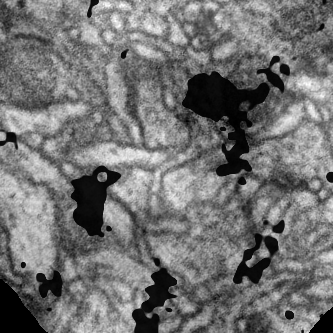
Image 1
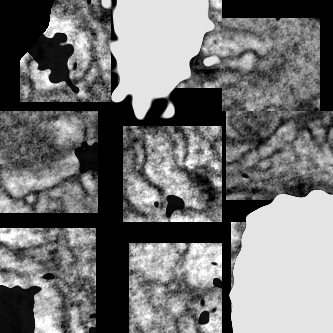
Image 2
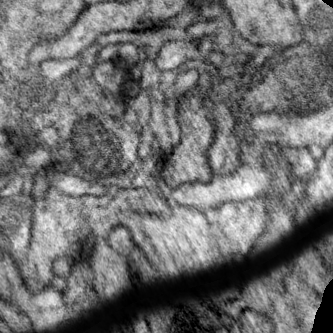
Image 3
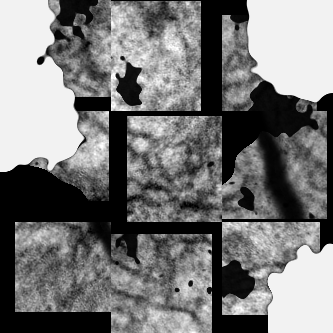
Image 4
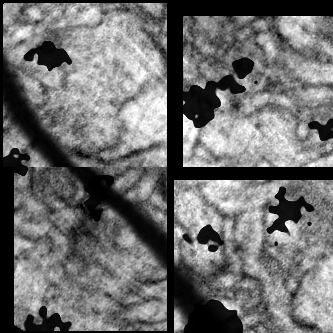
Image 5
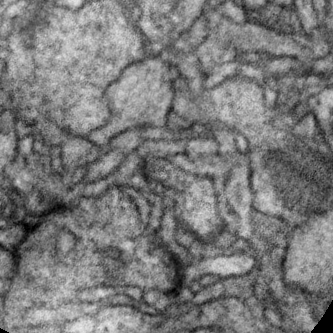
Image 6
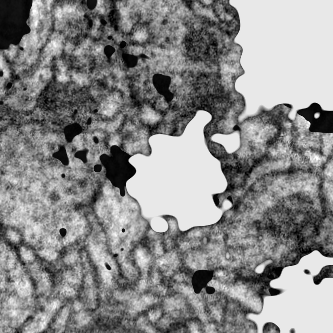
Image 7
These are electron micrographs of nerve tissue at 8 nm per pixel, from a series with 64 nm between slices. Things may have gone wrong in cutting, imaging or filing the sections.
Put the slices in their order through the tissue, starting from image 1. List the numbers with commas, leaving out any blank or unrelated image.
1, 3, 2, 5, 6, 4, 7

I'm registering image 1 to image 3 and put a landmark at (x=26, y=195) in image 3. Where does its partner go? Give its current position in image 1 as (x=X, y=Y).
(x=328, y=120)

